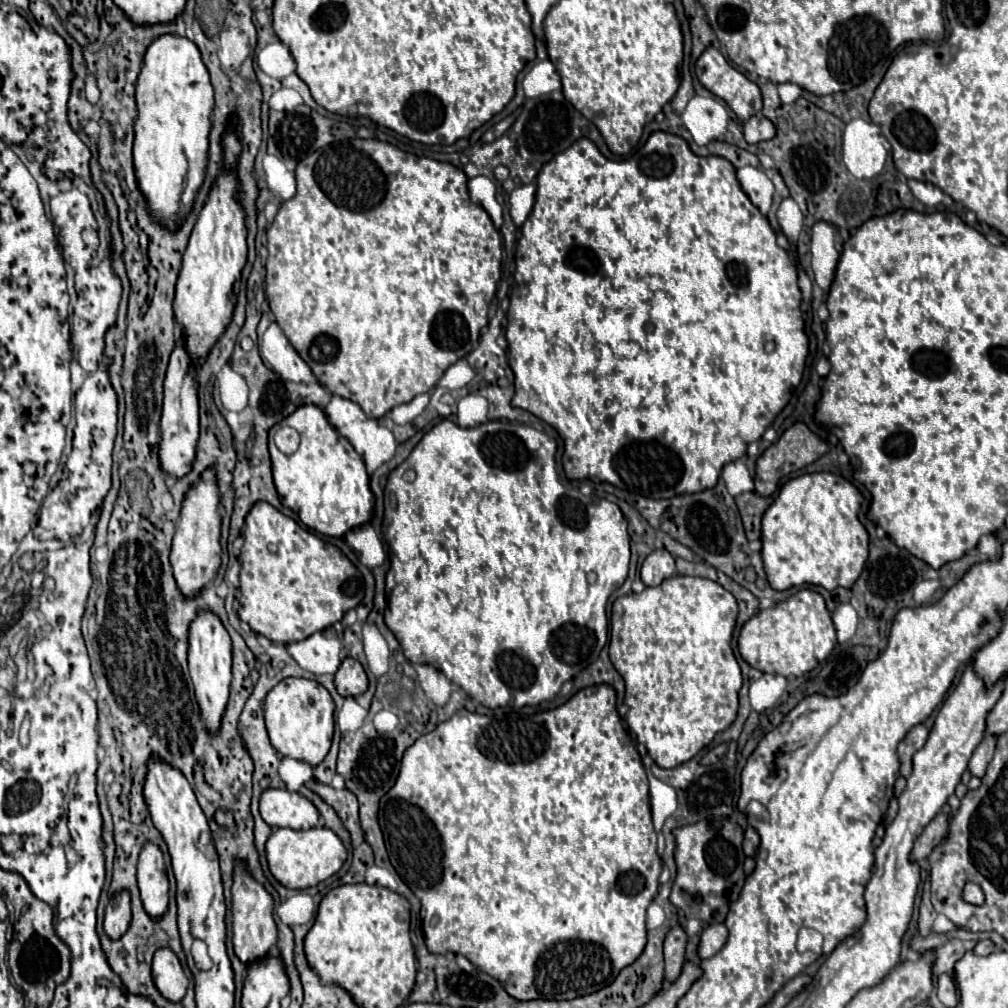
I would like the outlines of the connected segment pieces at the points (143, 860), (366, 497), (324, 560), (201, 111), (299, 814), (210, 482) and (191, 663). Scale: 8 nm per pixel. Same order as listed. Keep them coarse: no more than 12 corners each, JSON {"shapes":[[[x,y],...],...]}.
{"shapes":[[[160,847],[140,851],[138,887],[148,915],[168,909],[168,877]],[[316,405],[270,433],[282,505],[328,537],[374,517],[362,457]],[[270,503],[248,513],[238,615],[274,643],[364,599],[352,561]],[[160,35],[136,85],[134,169],[174,227],[204,181],[214,91]],[[266,789],[260,815],[270,827],[320,823],[312,801],[288,789]],[[210,465],[186,493],[170,563],[184,595],[220,567],[220,487]],[[198,611],[188,667],[210,731],[232,679],[232,641],[220,617]]]}

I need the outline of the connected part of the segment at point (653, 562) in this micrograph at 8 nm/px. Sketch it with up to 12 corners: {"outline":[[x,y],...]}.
{"outline":[[666,549],[652,551],[640,567],[648,587],[676,573],[674,557]]}

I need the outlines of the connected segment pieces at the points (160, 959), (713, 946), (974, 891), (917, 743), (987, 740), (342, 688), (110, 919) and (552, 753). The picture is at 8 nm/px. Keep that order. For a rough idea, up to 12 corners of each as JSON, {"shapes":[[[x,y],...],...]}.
{"shapes":[[[170,947],[154,953],[152,977],[166,999],[180,1001],[188,979]],[[724,923],[706,927],[700,959],[716,955],[728,939]],[[966,883],[962,899],[970,905],[984,905],[984,893],[976,883]],[[916,727],[902,741],[900,775],[912,773],[912,757],[924,747],[930,729]],[[986,735],[976,747],[968,771],[976,777],[986,773],[998,735]],[[352,657],[336,671],[342,697],[356,697],[368,689],[366,671]],[[130,891],[112,895],[104,931],[120,939],[132,919]],[[610,685],[462,709],[380,801],[430,953],[610,985],[662,859]]]}

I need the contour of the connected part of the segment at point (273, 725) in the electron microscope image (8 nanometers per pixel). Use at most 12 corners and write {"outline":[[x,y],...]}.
{"outline":[[288,677],[266,695],[276,751],[316,767],[334,733],[326,687]]}

